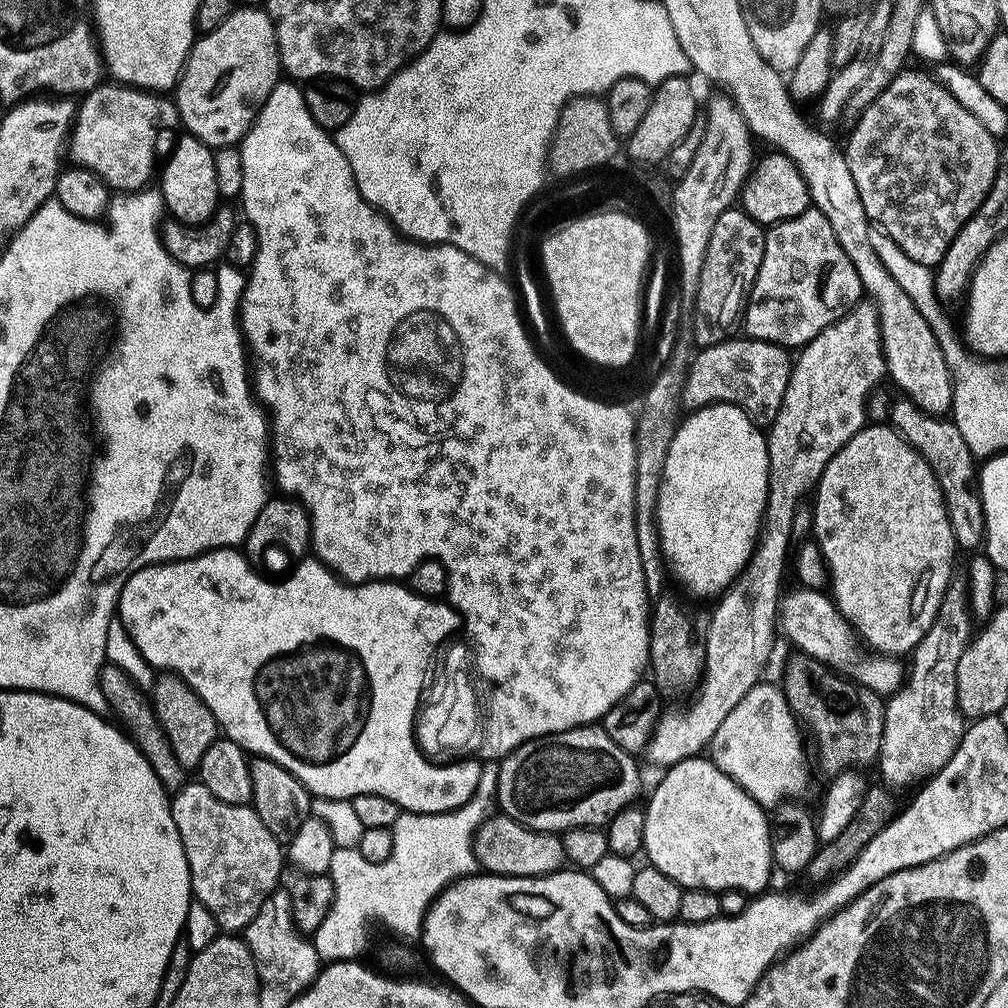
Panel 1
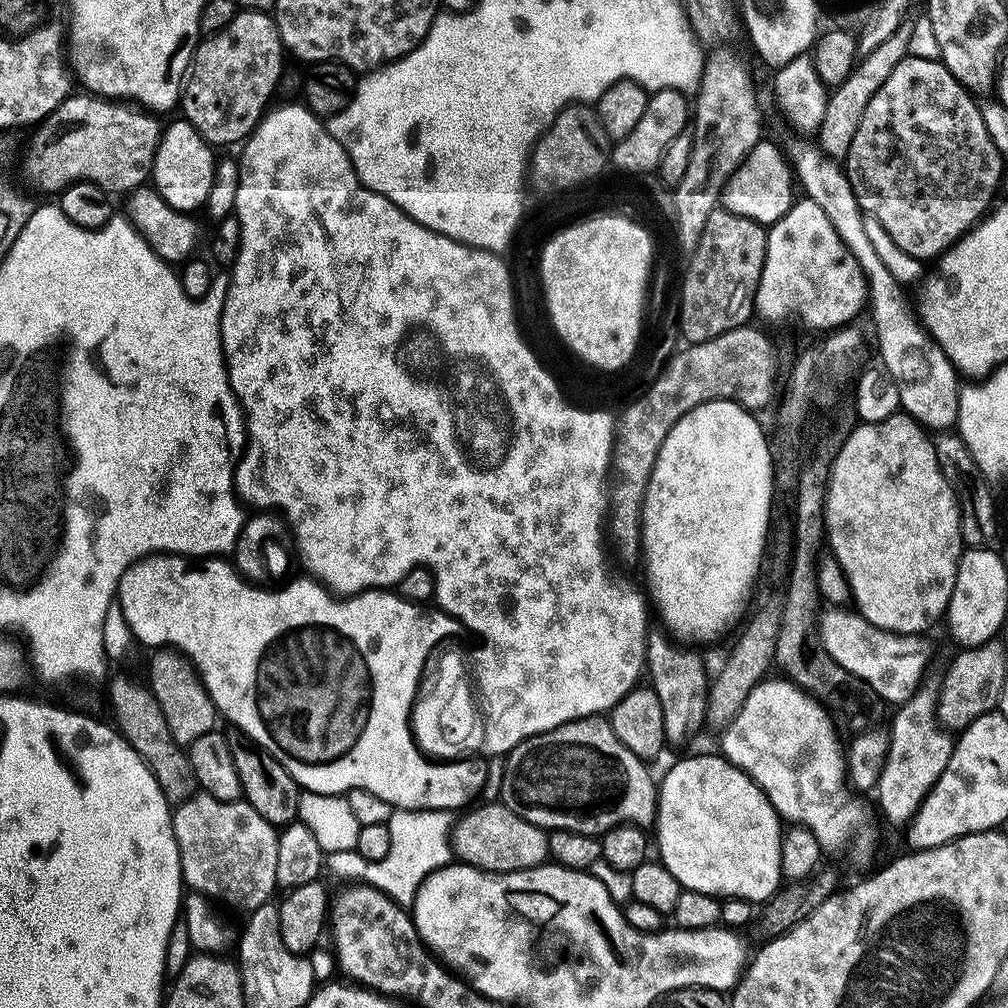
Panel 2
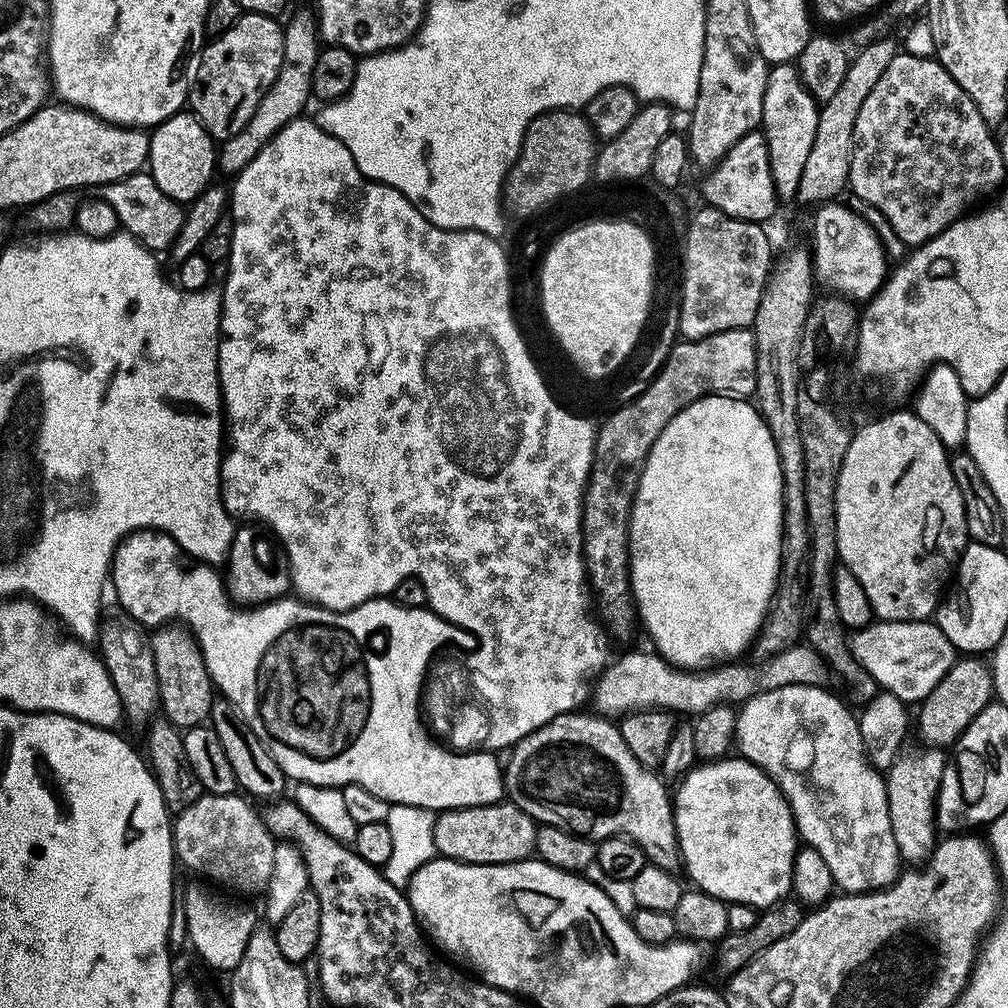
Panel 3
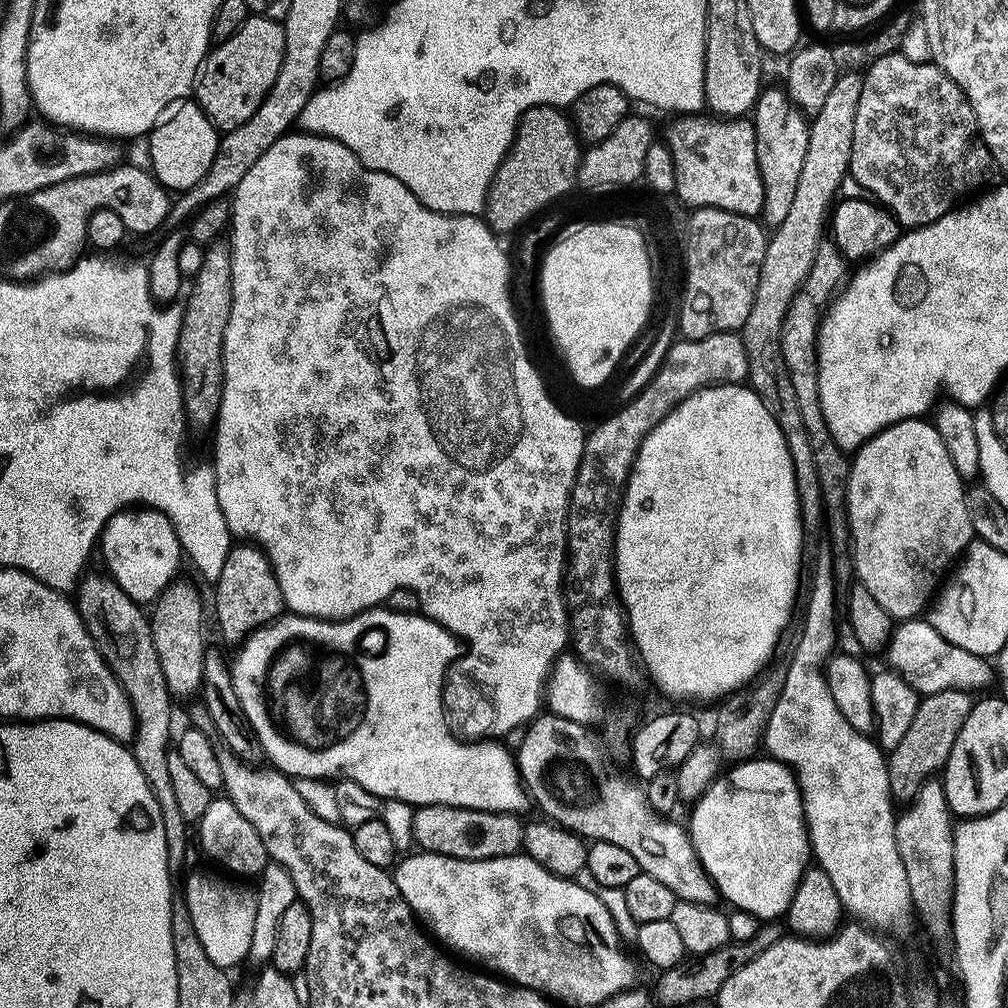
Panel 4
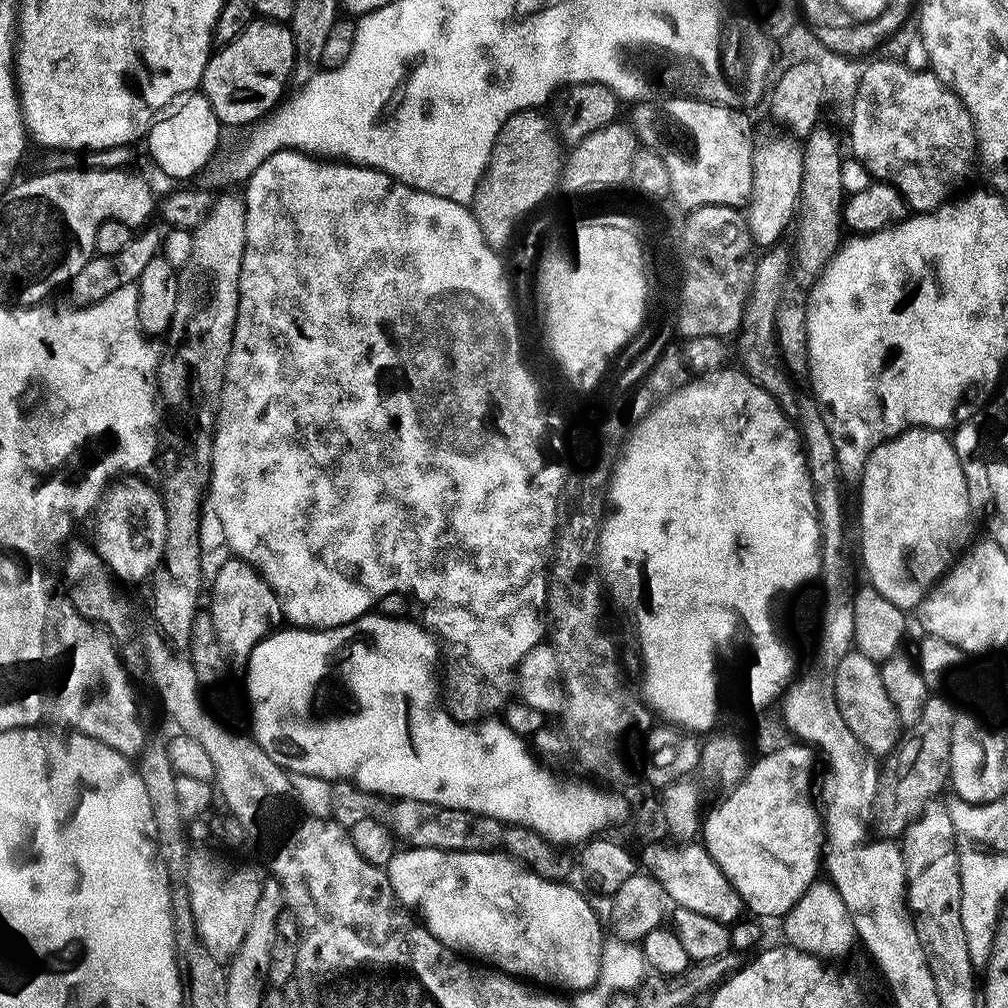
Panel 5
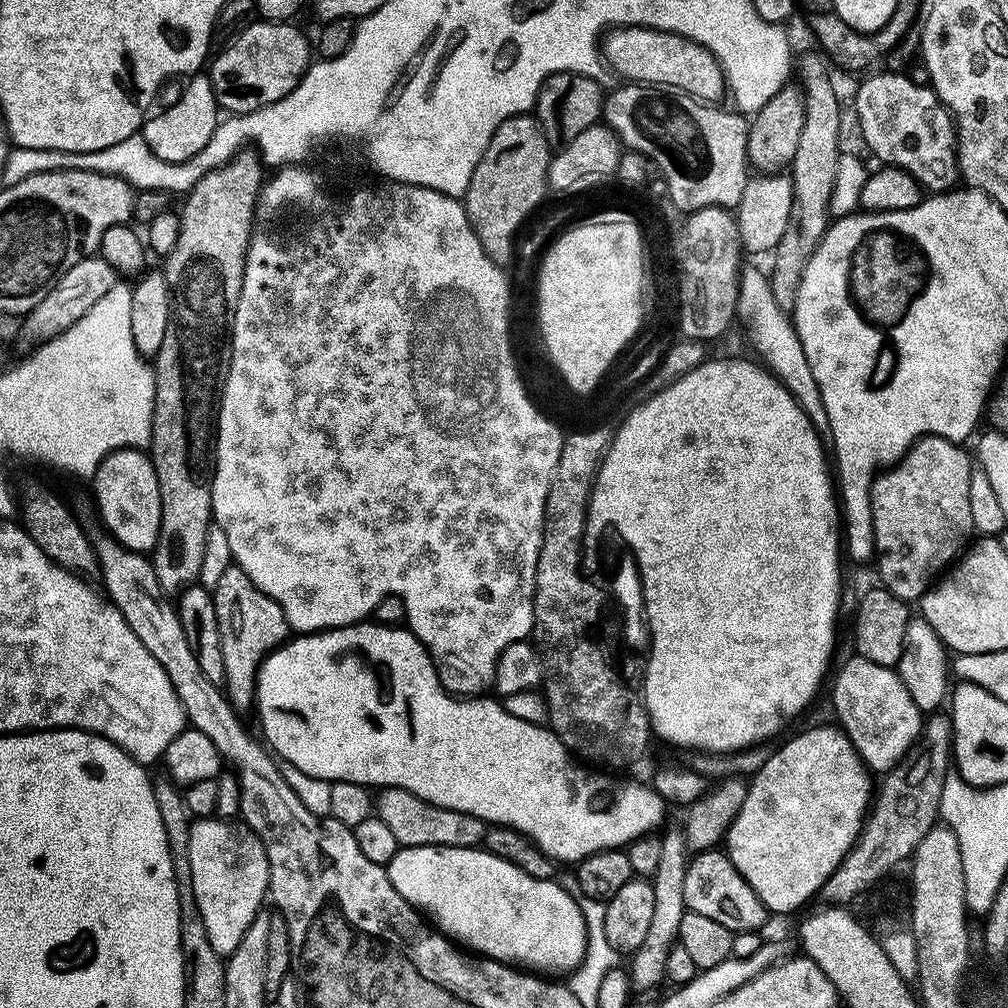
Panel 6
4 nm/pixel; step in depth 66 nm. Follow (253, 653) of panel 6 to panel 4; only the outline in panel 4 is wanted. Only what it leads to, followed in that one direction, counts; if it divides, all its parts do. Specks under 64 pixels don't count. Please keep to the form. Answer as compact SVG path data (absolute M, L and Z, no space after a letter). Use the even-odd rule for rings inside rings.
M251 542L233 547L226 558L226 567L222 578L214 586L216 592L216 620L220 623L220 632L230 643L239 645L259 628L267 628L285 615L284 595L278 586L268 557Z

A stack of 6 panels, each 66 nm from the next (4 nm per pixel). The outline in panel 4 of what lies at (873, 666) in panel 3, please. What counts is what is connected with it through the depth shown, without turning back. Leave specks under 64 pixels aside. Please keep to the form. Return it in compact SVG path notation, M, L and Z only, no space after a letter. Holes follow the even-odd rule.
M924 618L901 623L888 641L886 655L892 663L889 664L891 671L903 678L921 697L942 694L955 688L976 694L994 680L991 661L952 645Z

